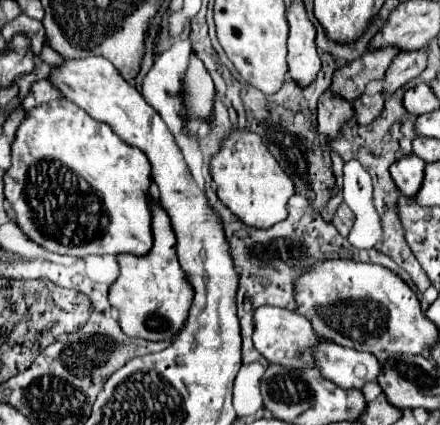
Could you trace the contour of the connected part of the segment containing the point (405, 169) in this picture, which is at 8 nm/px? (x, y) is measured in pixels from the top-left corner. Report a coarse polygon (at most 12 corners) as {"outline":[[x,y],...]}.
{"outline":[[413,154],[391,164],[393,182],[415,196],[423,182],[423,162]]}

